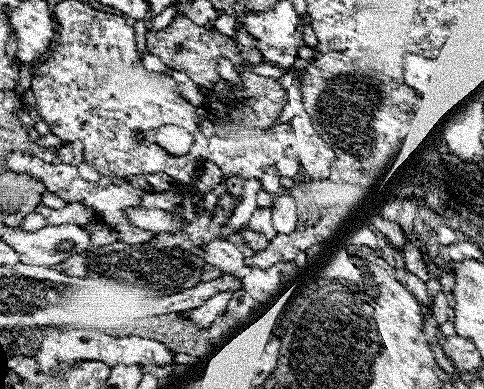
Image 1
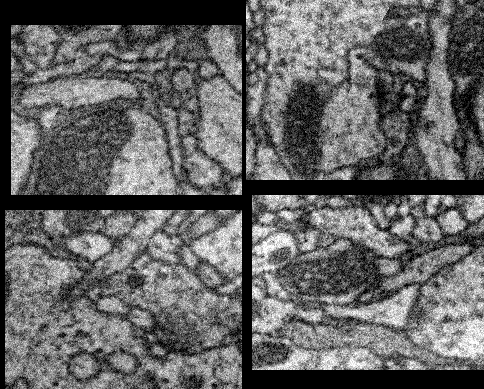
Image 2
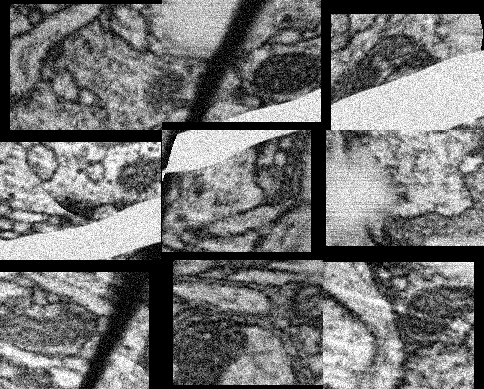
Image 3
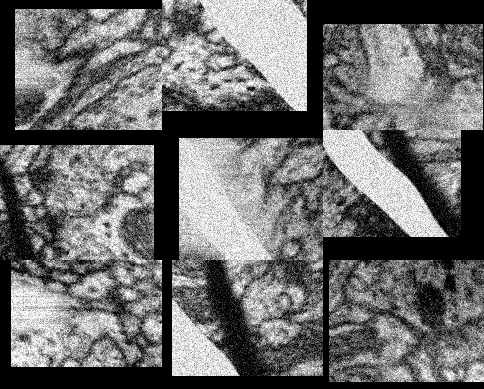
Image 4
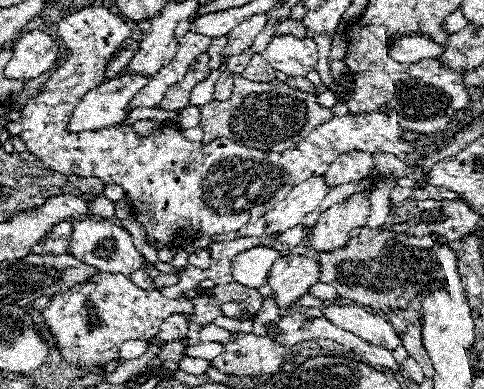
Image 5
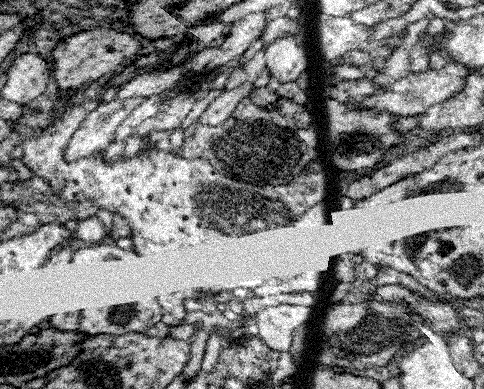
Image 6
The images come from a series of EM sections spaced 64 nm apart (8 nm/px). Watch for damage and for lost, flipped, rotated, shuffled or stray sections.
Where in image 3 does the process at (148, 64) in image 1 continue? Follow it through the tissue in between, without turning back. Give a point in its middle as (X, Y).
(65, 87)

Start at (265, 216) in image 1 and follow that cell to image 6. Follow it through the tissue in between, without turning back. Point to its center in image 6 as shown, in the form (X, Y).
(277, 324)

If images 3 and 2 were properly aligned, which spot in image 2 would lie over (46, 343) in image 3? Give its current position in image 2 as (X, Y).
(323, 293)

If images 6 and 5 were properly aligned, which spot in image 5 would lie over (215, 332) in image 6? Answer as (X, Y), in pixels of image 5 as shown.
(188, 286)

